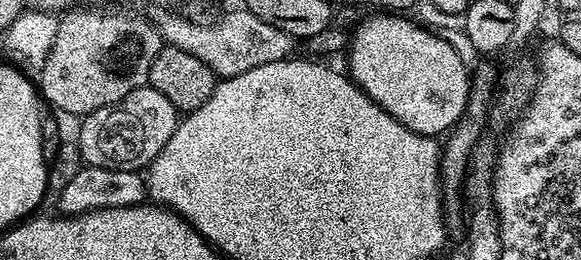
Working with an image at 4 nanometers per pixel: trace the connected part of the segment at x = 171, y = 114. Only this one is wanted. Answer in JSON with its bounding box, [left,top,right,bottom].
[80,84,178,171]

